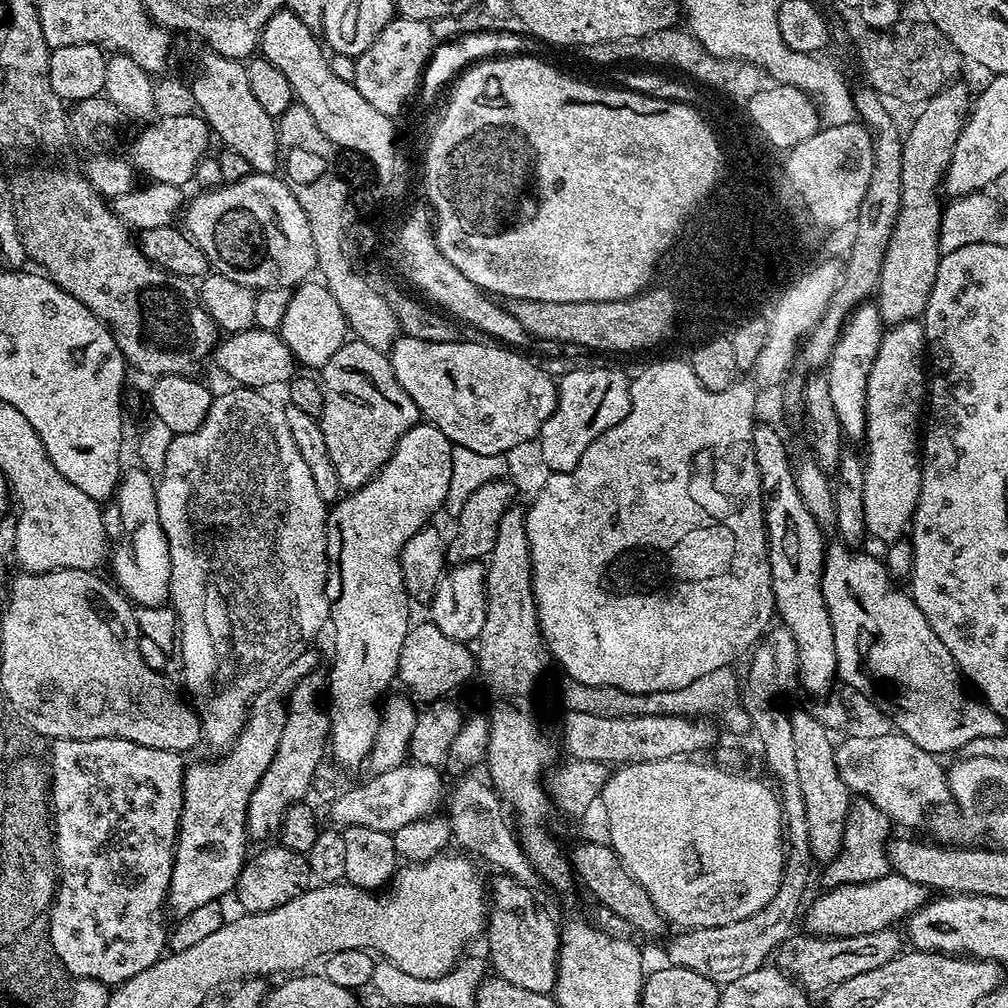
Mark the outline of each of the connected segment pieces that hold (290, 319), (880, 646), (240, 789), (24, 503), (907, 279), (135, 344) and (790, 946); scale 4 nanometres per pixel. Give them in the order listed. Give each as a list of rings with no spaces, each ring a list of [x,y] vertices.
[[[305,282],[293,291],[290,298],[290,306],[286,306],[286,314],[282,314],[282,322],[280,323],[278,333],[285,344],[289,346],[296,360],[303,367],[304,364],[308,367],[305,369],[319,370],[324,367],[326,362],[330,362],[330,358],[334,358],[336,351],[346,342],[350,329],[347,320],[345,320],[342,314],[342,310],[338,306],[338,302],[334,302],[334,294],[330,294],[330,290],[324,287],[323,283],[312,283]]]
[[[843,542],[835,543],[827,545],[820,585],[824,605],[830,614],[830,626],[834,630],[839,679],[844,679],[853,688],[853,693],[865,696],[888,715],[899,735],[910,738],[914,746],[922,746],[922,750],[927,752],[956,752],[959,748],[967,749],[976,739],[993,739],[1001,735],[1006,729],[1006,721],[989,704],[985,704],[979,695],[969,691],[965,677],[954,662],[950,650],[946,650],[942,638],[934,634],[922,610],[918,610],[905,589],[903,592],[892,585],[894,580],[887,563],[860,552],[864,550],[853,550]]]
[[[315,650],[298,654],[273,684],[268,684],[252,701],[244,729],[237,734],[236,739],[227,745],[226,751],[217,760],[200,760],[197,764],[188,764],[184,769],[184,808],[180,811],[180,828],[176,831],[176,853],[170,874],[170,886],[166,908],[173,912],[176,918],[190,914],[190,910],[198,910],[198,906],[215,904],[221,898],[233,891],[236,879],[246,859],[244,844],[249,843],[246,814],[250,806],[250,796],[258,786],[262,774],[266,774],[266,766],[274,762],[274,750],[278,750],[278,742],[282,738],[282,726],[286,726],[288,713],[288,695],[294,686],[306,674],[317,671],[320,656]]]
[[[50,470],[20,474],[10,485],[13,497],[20,499],[20,512],[16,516],[16,538],[12,542],[12,552],[21,564],[23,571],[28,574],[37,572],[53,572],[55,568],[87,568],[99,569],[104,555],[108,552],[108,532],[104,529],[104,516],[100,513],[101,505],[90,499],[74,482],[70,482],[61,472],[46,474]]]
[[[953,82],[919,109],[920,117],[912,124],[902,148],[902,202],[880,271],[878,307],[885,325],[895,326],[923,317],[930,290],[940,265],[940,230],[942,227],[942,185],[954,146],[970,113],[968,88]]]
[[[40,168],[37,172],[20,172],[11,177],[10,191],[12,209],[16,211],[16,229],[20,232],[25,257],[41,264],[36,266],[43,269],[49,280],[103,319],[131,367],[133,364],[148,378],[192,378],[197,375],[200,360],[207,361],[218,344],[218,325],[204,309],[197,285],[189,277],[167,272],[153,264],[134,239],[129,226],[113,212],[113,205],[79,171]]]
[[[891,927],[878,930],[874,934],[857,936],[819,937],[811,934],[803,934],[804,936],[793,934],[779,947],[778,964],[805,992],[824,994],[846,982],[846,978],[866,974],[866,970],[874,970],[877,966],[886,966],[886,962],[900,955],[902,945],[896,931],[895,927]]]

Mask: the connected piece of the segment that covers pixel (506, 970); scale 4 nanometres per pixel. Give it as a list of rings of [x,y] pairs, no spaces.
[[[497,875],[496,881],[490,884],[490,911],[486,916],[486,937],[488,936],[488,952],[492,955],[495,975],[509,980],[514,986],[522,986],[522,990],[551,993],[556,987],[556,970],[560,959],[560,928],[548,917],[548,912],[536,901],[534,893],[519,884],[514,876]]]

